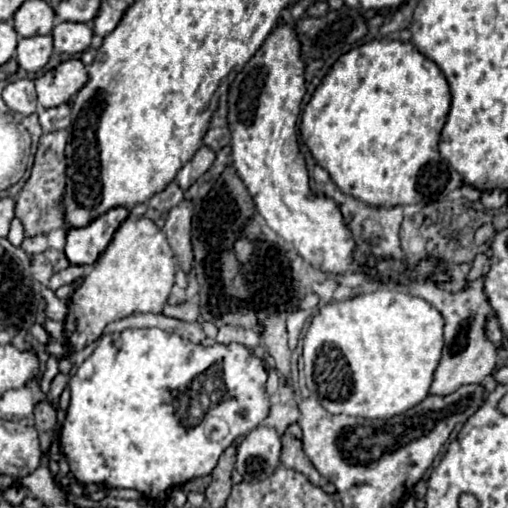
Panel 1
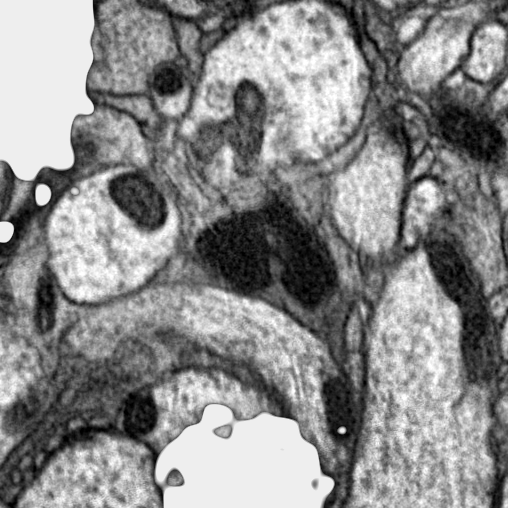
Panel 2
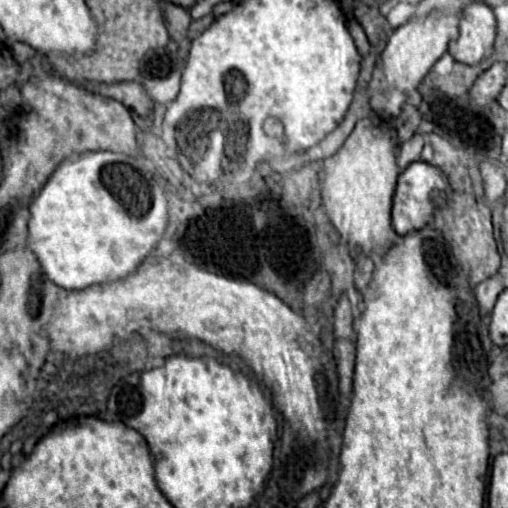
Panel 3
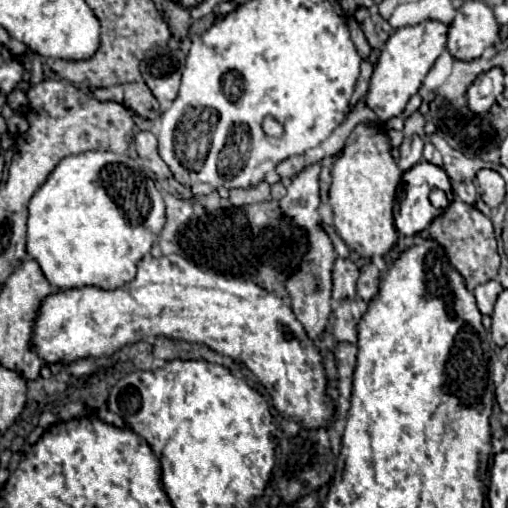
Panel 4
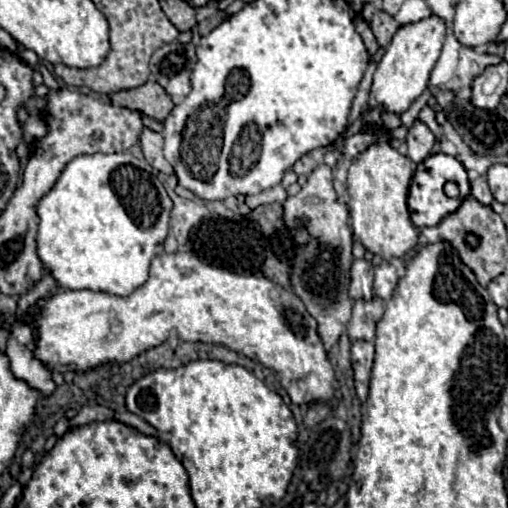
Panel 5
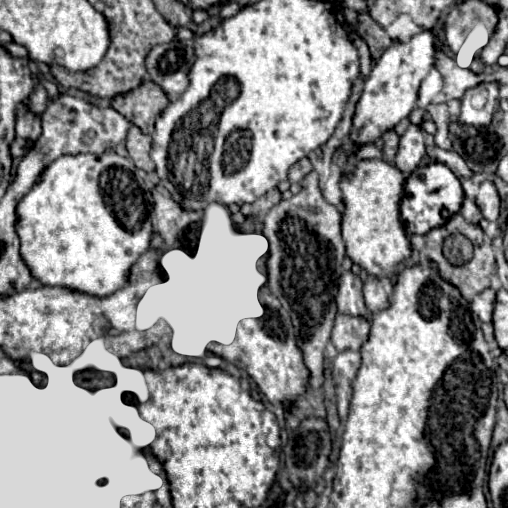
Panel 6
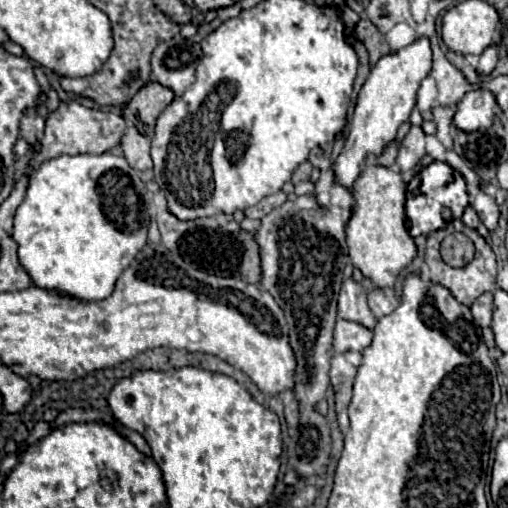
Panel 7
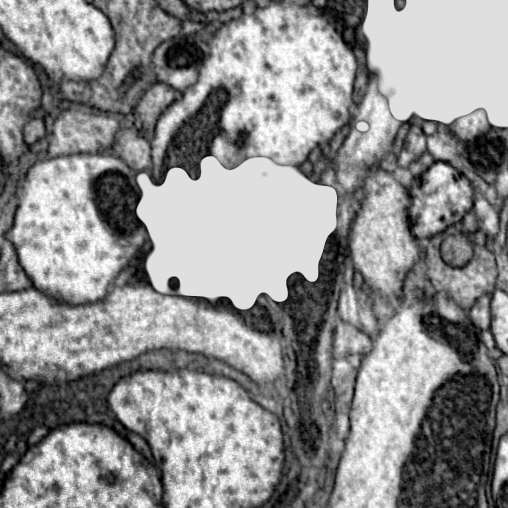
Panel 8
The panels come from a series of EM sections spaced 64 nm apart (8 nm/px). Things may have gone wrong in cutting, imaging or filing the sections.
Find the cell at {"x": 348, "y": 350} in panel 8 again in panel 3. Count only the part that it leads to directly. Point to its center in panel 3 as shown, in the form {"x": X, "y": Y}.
{"x": 351, "y": 302}

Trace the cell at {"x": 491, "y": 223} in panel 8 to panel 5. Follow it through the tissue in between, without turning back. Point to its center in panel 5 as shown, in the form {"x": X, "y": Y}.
{"x": 501, "y": 181}

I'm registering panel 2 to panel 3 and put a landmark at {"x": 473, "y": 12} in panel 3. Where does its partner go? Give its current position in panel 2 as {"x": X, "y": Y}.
{"x": 485, "y": 27}

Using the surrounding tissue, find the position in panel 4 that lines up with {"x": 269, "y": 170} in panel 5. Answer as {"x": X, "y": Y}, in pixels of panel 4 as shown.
{"x": 258, "y": 174}

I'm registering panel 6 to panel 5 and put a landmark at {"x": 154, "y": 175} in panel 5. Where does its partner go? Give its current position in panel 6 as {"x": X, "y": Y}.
{"x": 143, "y": 175}

